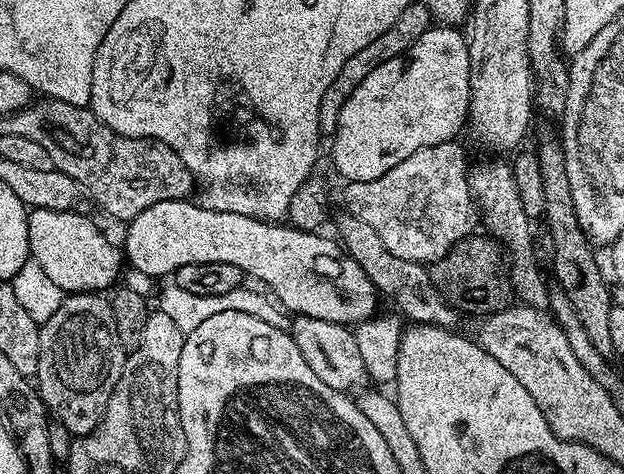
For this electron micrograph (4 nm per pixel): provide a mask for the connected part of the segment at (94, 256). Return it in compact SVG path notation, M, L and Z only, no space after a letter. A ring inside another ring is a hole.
M31 209L27 214L27 222L30 258L37 262L53 283L63 289L64 294L107 291L116 284L114 281L119 277L119 261L121 265L121 253L116 242L114 245L79 211L66 213L52 209Z

